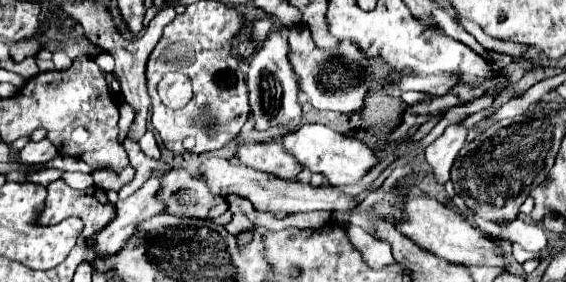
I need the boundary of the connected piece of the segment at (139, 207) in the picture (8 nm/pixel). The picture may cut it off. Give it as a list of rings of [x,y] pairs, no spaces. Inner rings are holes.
[[[151,177],[131,197],[117,201],[117,217],[97,237],[99,253],[117,253],[141,221],[151,219],[155,213],[167,209],[167,205],[157,199],[159,191],[161,177]]]

